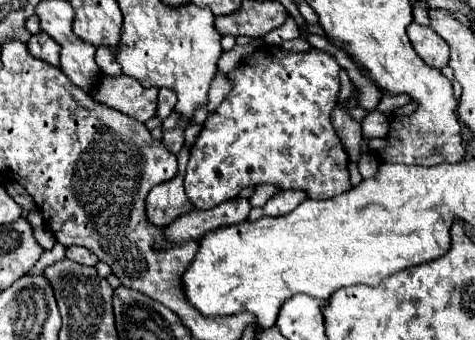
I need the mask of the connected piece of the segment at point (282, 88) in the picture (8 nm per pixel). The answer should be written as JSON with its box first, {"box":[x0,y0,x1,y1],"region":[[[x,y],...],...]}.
{"box":[184,46,350,210],"region":[[[280,46],[256,48],[246,62],[240,62],[226,78],[232,82],[232,90],[216,110],[216,118],[208,118],[196,144],[190,150],[184,188],[188,198],[200,210],[210,210],[230,198],[246,186],[278,184],[280,188],[306,190],[312,200],[326,200],[350,190],[348,156],[336,136],[330,114],[336,108],[340,94],[340,66],[324,50],[312,52],[288,52]]]}

